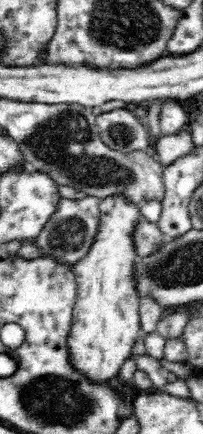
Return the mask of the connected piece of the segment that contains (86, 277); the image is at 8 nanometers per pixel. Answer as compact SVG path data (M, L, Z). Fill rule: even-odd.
M121 196L100 199L99 210L101 229L97 243L85 259L72 264L77 297L67 335L69 366L91 384L113 383L123 363L133 357L133 346L142 333L139 295L132 279L137 254L130 237L141 213Z

